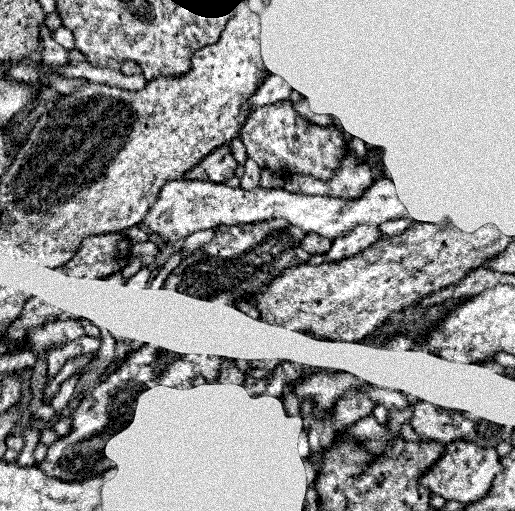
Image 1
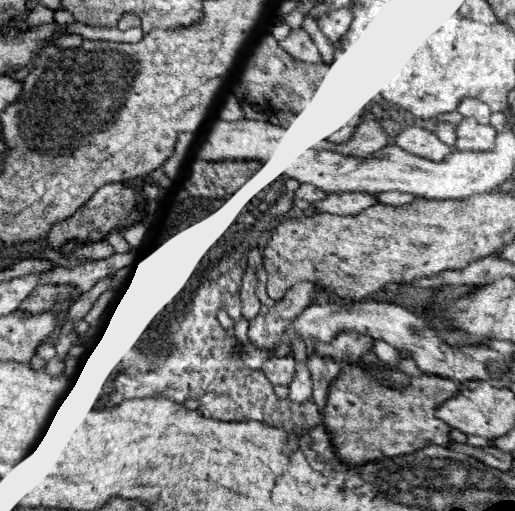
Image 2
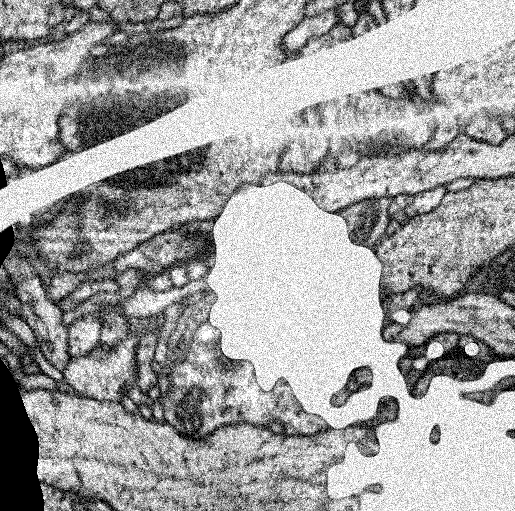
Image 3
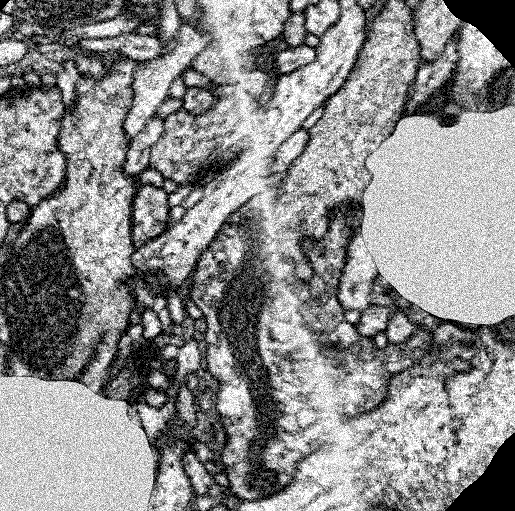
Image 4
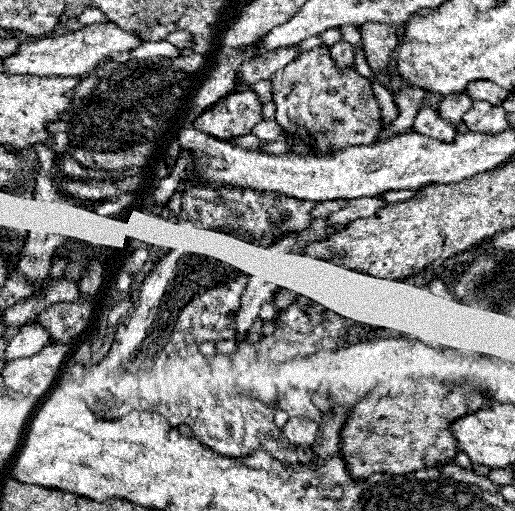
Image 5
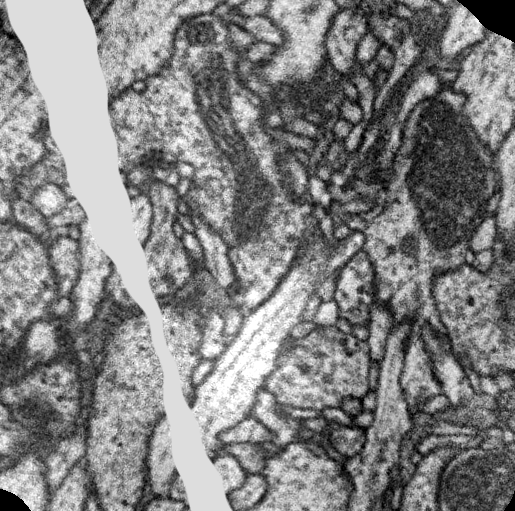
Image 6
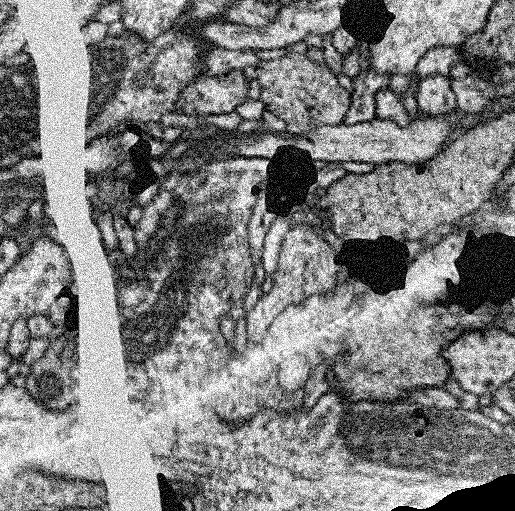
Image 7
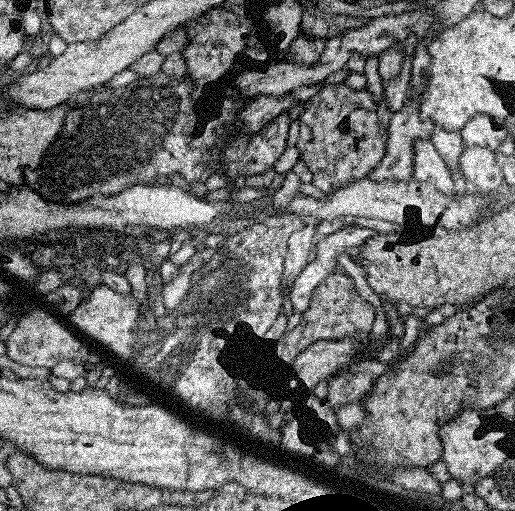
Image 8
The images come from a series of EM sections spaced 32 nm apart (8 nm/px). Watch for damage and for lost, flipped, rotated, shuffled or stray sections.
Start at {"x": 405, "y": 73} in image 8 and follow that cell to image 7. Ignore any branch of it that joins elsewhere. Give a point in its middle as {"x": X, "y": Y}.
{"x": 350, "y": 66}

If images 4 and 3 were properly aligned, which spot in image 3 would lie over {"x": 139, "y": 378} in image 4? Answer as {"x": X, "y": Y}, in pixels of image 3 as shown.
{"x": 168, "y": 258}

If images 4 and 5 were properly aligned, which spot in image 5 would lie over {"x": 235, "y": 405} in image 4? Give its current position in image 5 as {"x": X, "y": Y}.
{"x": 129, "y": 336}

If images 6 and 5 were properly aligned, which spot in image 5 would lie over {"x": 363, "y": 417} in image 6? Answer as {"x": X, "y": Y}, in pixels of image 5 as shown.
{"x": 346, "y": 34}

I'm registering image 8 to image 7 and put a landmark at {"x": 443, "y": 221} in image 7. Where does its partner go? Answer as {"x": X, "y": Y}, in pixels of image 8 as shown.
{"x": 484, "y": 286}

